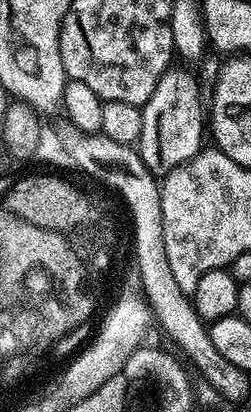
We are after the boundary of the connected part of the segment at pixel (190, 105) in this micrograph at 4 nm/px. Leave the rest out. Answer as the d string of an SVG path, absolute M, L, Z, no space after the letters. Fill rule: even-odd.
M177 66L162 74L154 94L142 105L142 134L138 157L156 178L164 178L176 168L183 168L202 151L206 140L206 112L199 101L197 81Z

